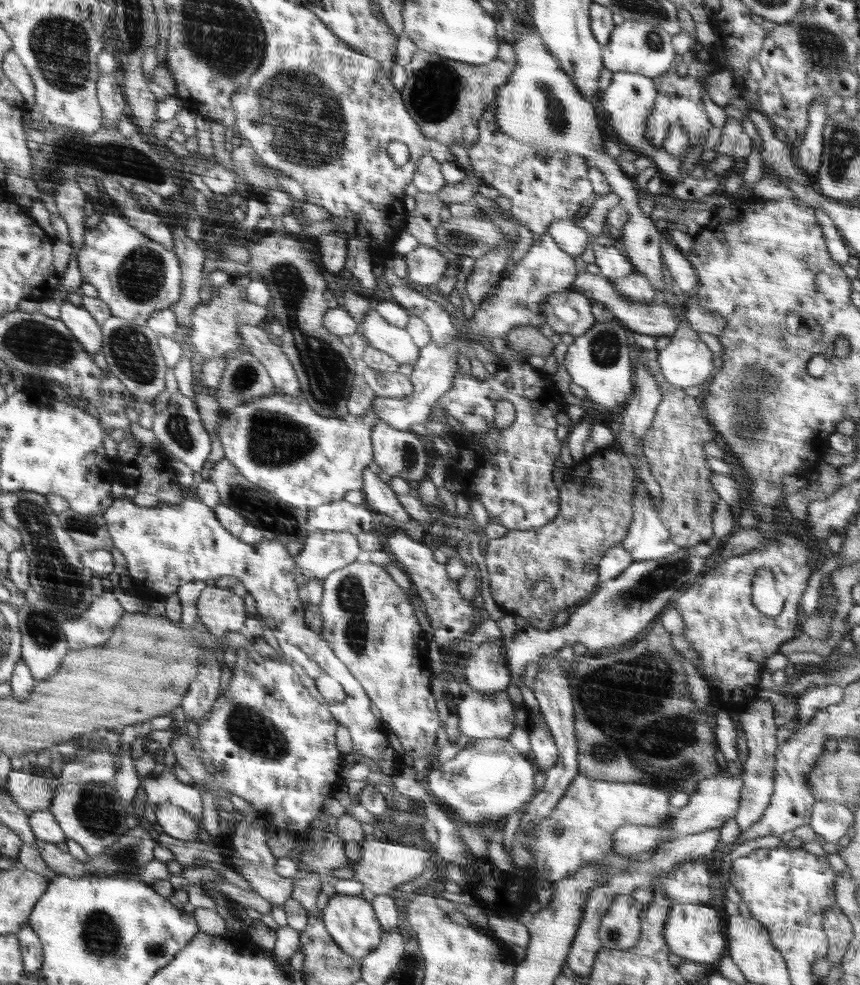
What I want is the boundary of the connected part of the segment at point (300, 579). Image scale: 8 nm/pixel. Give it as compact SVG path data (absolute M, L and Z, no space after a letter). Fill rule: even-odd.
M320 531L310 534L304 539L304 546L298 556L295 556L296 570L294 570L294 581L297 588L305 585L309 580L324 580L330 573L344 566L352 564L360 554L357 536L348 531Z

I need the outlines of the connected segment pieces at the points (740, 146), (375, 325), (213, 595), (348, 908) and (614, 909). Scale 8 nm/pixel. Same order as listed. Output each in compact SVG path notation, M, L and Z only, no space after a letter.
M728 117L722 128L720 144L718 144L718 154L728 155L740 163L748 158L751 152L752 140L738 119Z
M374 307L359 326L372 347L390 355L399 365L414 364L420 356L420 348L414 344L408 331L389 324Z
M206 587L196 602L197 621L202 621L216 640L222 640L228 631L245 631L251 615L244 607L244 597L231 590Z
M333 895L323 909L322 920L328 935L333 942L350 956L361 959L374 950L381 942L383 934L382 925L376 918L372 903L366 901L361 895Z
M616 894L610 900L610 906L606 908L606 914L600 920L598 926L598 937L602 943L600 951L604 950L628 950L641 938L640 915L644 909L638 908L631 894Z

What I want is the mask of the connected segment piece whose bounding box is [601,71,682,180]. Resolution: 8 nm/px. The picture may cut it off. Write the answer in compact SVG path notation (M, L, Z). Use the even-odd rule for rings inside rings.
M616 71L612 73L612 80L608 88L603 92L602 104L610 114L611 125L618 138L630 146L632 151L636 154L648 156L652 159L653 164L658 171L664 172L673 180L680 177L679 171L681 168L682 159L675 158L670 155L662 146L661 150L654 149L651 144L644 138L644 131L646 131L646 121L654 108L658 96L658 87L654 83L652 77L644 76L640 73Z

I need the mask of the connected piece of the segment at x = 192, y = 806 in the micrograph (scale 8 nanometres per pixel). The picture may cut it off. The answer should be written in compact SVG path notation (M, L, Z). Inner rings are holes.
M161 772L149 774L142 780L141 786L146 791L146 801L152 806L174 805L186 810L194 818L202 818L202 794L198 786L180 782L174 773Z

